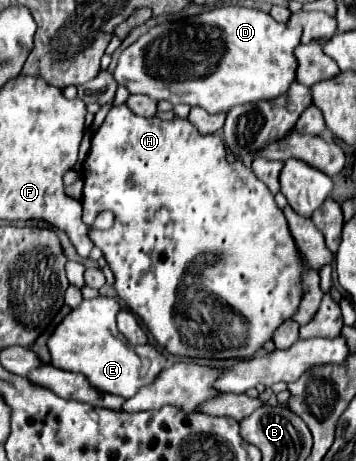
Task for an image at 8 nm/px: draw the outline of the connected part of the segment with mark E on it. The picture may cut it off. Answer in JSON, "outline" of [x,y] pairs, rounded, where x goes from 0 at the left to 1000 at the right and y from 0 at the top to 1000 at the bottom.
{"outline":[[[275,642],[261,651],[233,651],[211,672],[199,672],[138,733],[143,790],[233,811],[261,842],[340,863],[368,863],[396,837],[413,837],[452,807],[463,772],[435,759],[435,751],[368,751],[323,707],[323,685],[334,659],[312,644]]]}

